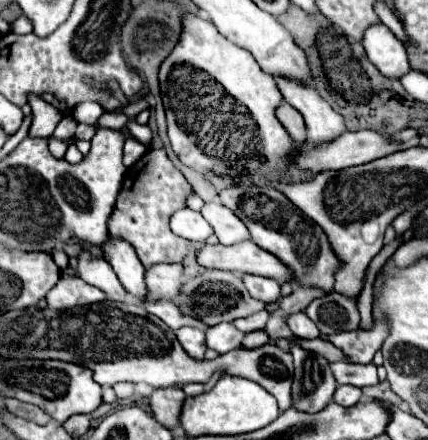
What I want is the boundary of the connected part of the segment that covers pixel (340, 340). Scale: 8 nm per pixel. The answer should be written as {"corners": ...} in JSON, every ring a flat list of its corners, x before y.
{"corners":[[375,318,373,326,369,330,357,328,351,332,339,332,335,336,331,336,329,340,341,348,347,358,355,364,369,364,375,356,375,352,381,348,381,344,385,342,387,334,389,334,389,324,383,324,383,320]]}

